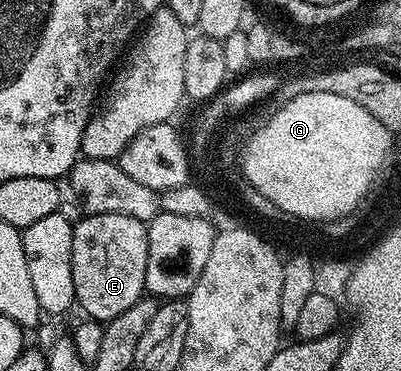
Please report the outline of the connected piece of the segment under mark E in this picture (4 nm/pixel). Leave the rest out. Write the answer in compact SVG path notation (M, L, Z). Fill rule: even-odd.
M90 213L89 218L79 221L73 227L73 279L75 280L75 296L77 297L76 305L82 306L86 310L90 319L96 320L102 324L112 320L115 316L119 316L119 312L127 312L127 308L131 308L131 304L138 302L146 293L145 273L147 272L147 232L149 231L146 223L135 220L126 214L94 214Z

